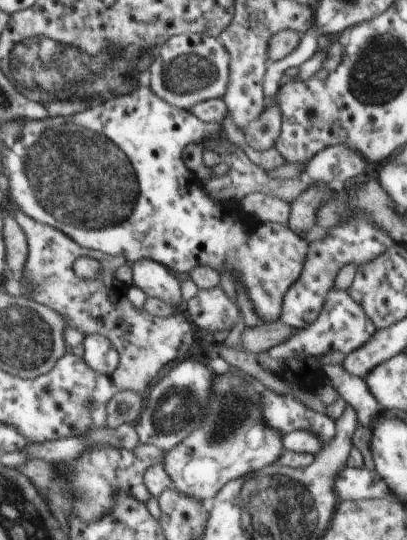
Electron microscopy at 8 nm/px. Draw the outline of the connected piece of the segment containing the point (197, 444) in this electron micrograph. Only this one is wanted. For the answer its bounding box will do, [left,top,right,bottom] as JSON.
[162,371,283,500]

